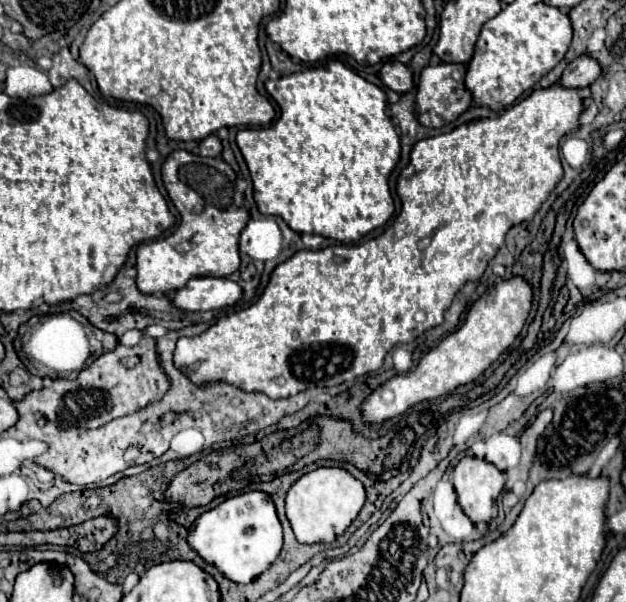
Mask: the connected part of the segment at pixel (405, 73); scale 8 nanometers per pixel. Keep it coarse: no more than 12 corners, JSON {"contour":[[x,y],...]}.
{"contour":[[400,61],[384,63],[380,79],[396,93],[414,87],[410,69]]}

